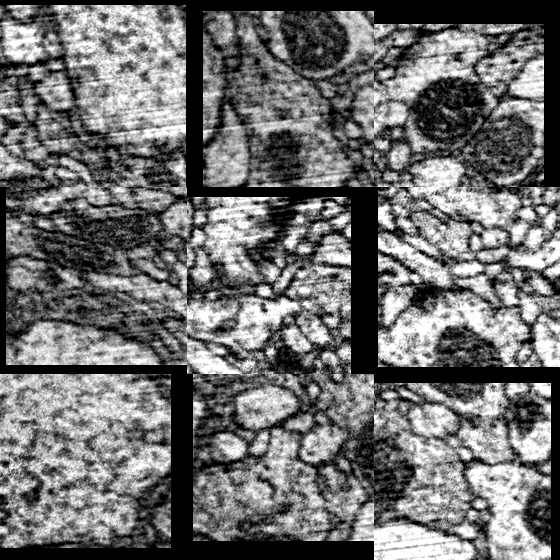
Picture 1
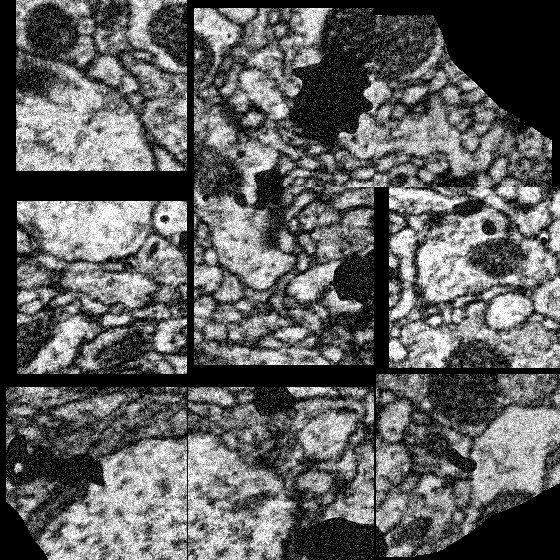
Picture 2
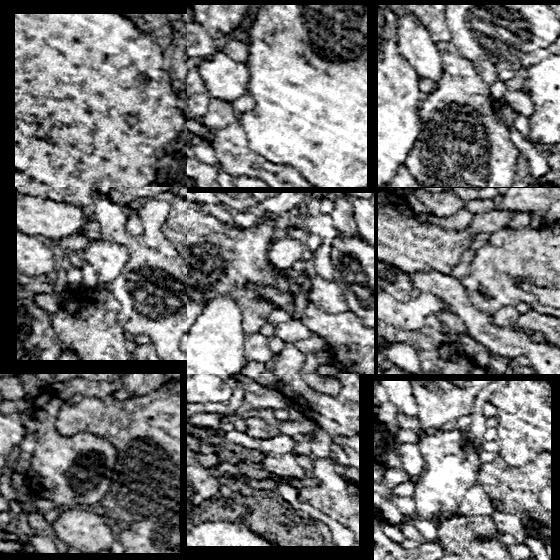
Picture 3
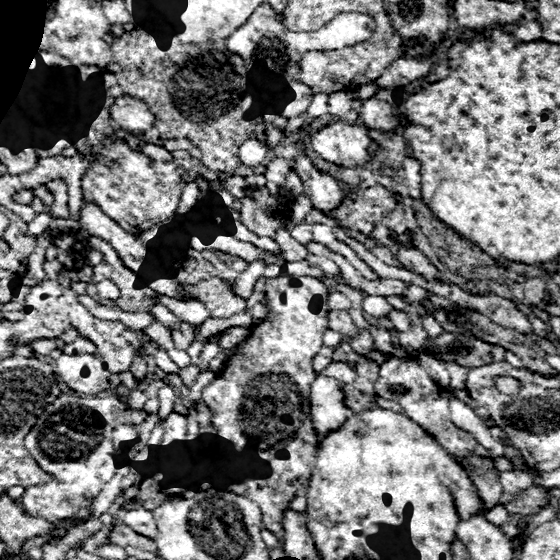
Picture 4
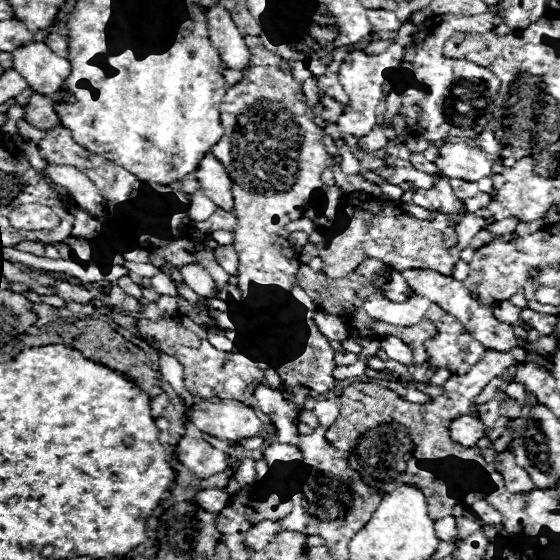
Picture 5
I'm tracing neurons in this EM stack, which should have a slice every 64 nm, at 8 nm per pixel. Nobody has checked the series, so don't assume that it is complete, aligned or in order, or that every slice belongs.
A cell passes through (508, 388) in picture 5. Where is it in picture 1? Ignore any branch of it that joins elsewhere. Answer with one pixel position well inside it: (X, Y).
(536, 427)

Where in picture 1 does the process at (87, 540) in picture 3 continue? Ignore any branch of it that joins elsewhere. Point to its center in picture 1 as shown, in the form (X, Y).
(436, 177)

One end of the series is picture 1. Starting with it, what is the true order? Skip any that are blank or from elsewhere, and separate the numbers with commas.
1, 2, 4, 5, 3

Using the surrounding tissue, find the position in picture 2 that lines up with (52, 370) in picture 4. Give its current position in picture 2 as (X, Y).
(392, 81)

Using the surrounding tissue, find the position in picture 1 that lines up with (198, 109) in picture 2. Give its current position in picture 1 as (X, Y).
(306, 91)

